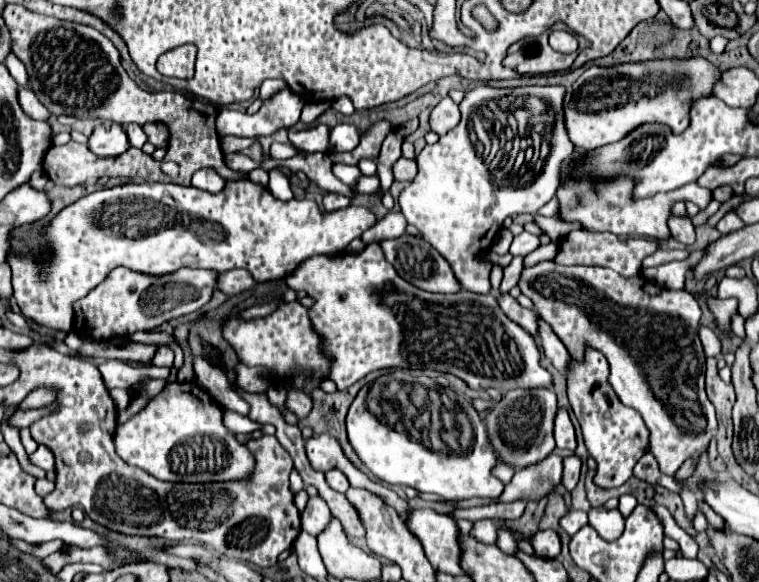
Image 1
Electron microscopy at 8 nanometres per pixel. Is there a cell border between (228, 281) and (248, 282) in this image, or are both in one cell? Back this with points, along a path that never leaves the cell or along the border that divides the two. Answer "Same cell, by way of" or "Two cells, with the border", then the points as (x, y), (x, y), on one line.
Same cell, by way of (238, 283)

